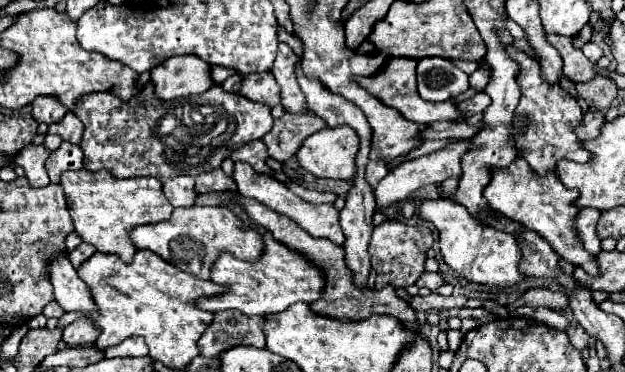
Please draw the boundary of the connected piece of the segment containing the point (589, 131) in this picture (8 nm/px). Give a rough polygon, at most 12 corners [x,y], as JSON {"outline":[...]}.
{"outline":[[599,110],[585,114],[583,126],[577,128],[581,140],[595,140],[605,124]]}

